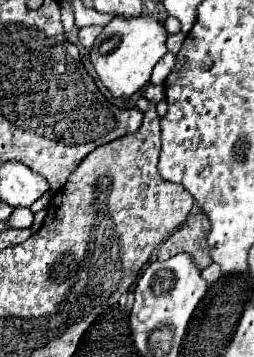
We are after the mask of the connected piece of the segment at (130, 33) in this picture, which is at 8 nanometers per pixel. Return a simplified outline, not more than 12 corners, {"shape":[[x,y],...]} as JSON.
{"shape":[[152,16],[112,18],[90,50],[100,82],[132,96],[166,54]]}

